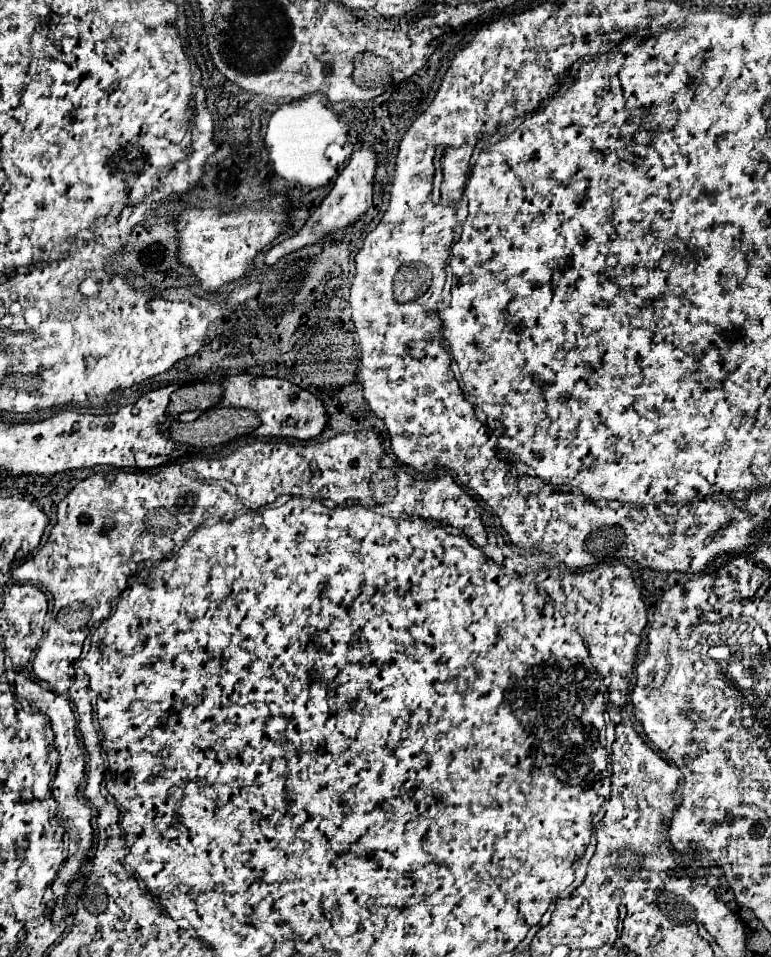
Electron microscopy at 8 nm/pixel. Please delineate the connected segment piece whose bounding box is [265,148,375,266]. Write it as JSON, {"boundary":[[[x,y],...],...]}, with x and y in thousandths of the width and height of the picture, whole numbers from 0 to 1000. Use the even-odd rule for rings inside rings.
{"boundary":[[[468,155],[455,163],[455,169],[447,173],[447,178],[440,182],[440,186],[435,188],[435,194],[429,196],[429,203],[411,215],[411,219],[401,226],[401,230],[396,232],[396,236],[377,249],[351,257],[346,261],[344,268],[344,278],[354,278],[359,276],[367,268],[390,261],[396,257],[411,255],[419,249],[424,249],[427,245],[445,240],[450,236],[455,236],[458,232],[463,232],[468,228],[468,224],[473,224],[481,215],[481,205],[484,205],[484,182],[486,182],[486,157],[484,155]]]}

